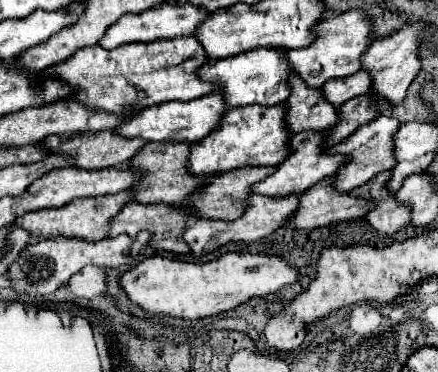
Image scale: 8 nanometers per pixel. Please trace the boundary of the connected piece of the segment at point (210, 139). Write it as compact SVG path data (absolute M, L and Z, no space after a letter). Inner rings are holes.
M244 106L228 110L220 126L200 142L190 144L190 158L186 170L192 176L204 178L218 172L228 172L246 166L278 166L288 156L290 134L284 128L284 106Z

